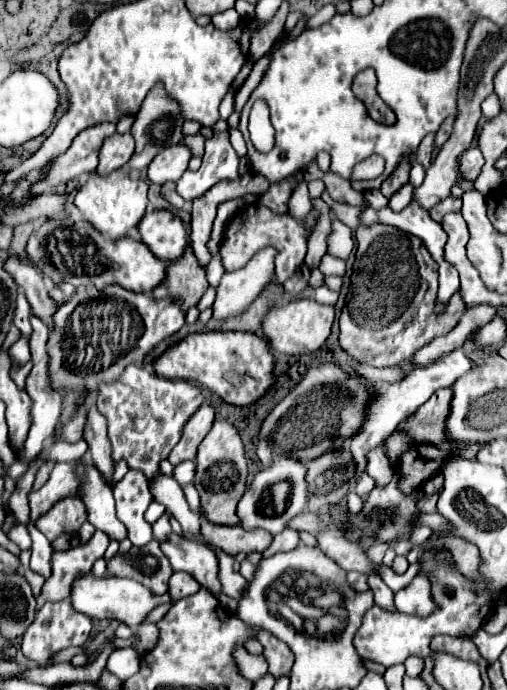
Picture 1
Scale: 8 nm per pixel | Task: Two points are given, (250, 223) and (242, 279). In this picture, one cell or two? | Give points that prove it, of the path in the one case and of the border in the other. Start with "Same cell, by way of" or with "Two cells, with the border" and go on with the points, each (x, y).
Two cells, with the border (225, 272), (241, 269), (262, 249), (273, 248), (274, 251)

